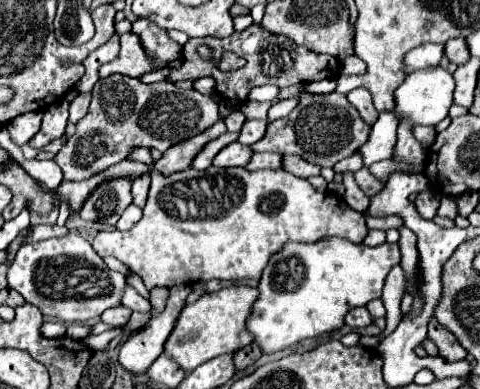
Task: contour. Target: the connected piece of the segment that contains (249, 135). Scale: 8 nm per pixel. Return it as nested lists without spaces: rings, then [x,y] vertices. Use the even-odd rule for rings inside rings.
[[[247,120],[241,128],[241,134],[239,134],[239,142],[241,144],[255,144],[257,140],[261,140],[265,136],[265,128],[267,128],[267,122],[263,120]]]

